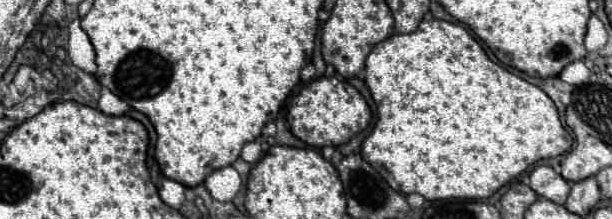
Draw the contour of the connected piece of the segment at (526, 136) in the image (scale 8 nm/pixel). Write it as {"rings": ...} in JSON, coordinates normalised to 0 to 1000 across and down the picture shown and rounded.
{"rings":[[[691,91],[685,110],[685,128],[678,146],[668,155],[642,155],[632,183],[619,192],[600,256],[600,292],[596,292],[596,384],[606,411],[606,438],[616,475],[616,566],[606,603],[606,621],[593,648],[590,667],[590,703],[593,721],[609,749],[623,804],[629,813],[629,831],[655,886],[688,886],[698,913],[730,913],[730,904],[757,904],[757,913],[789,913],[799,904],[806,877],[812,877],[819,849],[835,836],[842,813],[858,785],[864,758],[871,758],[881,731],[894,731],[904,712],[913,712],[920,694],[933,680],[936,630],[933,612],[920,584],[917,548],[913,548],[913,511],[904,475],[904,457],[874,384],[855,365],[851,347],[825,320],[822,301],[809,292],[796,237],[789,228],[789,210],[753,119],[753,110],[740,110],[730,91]]]}

